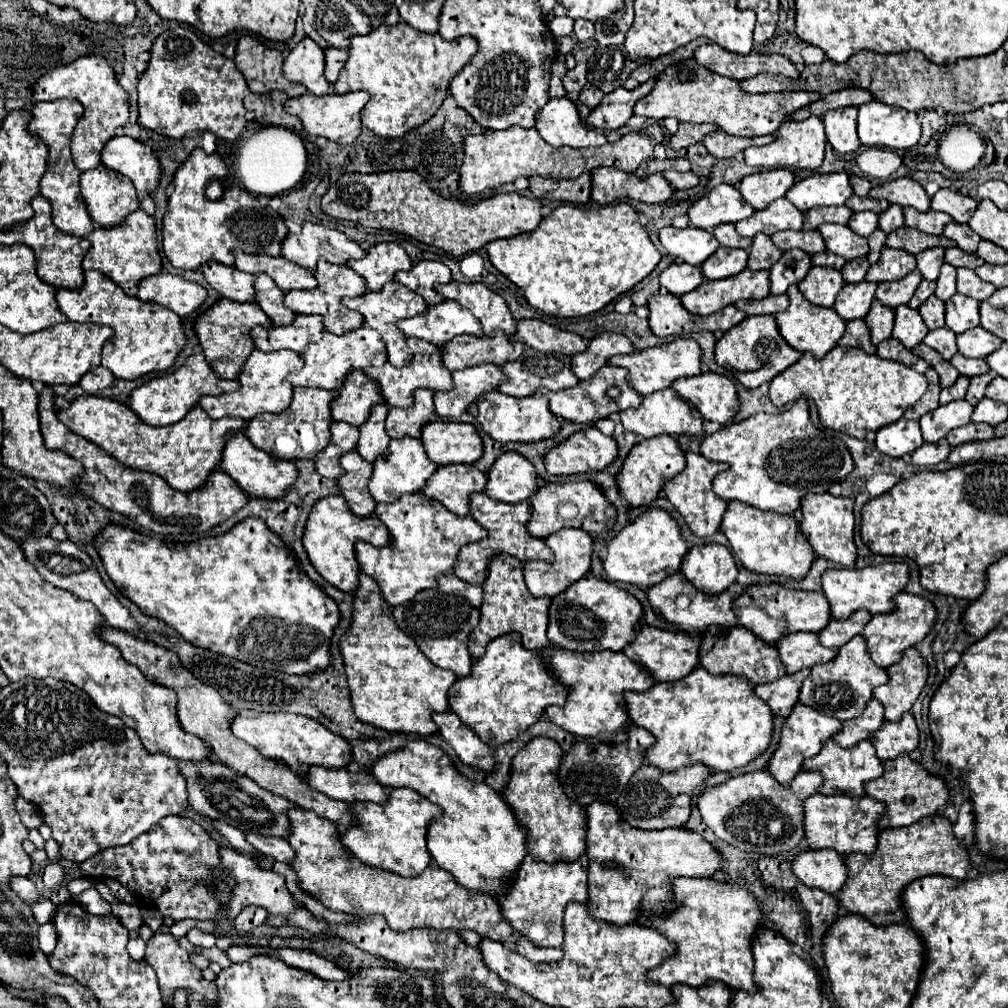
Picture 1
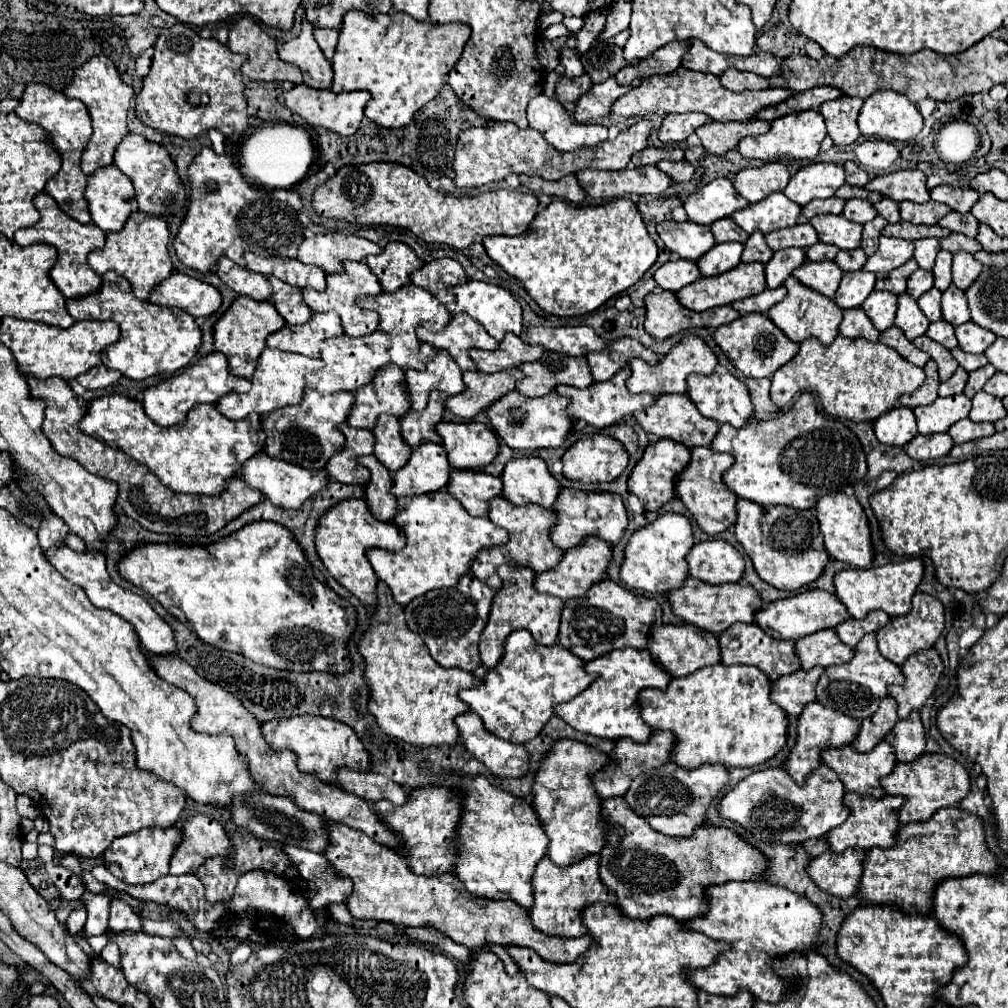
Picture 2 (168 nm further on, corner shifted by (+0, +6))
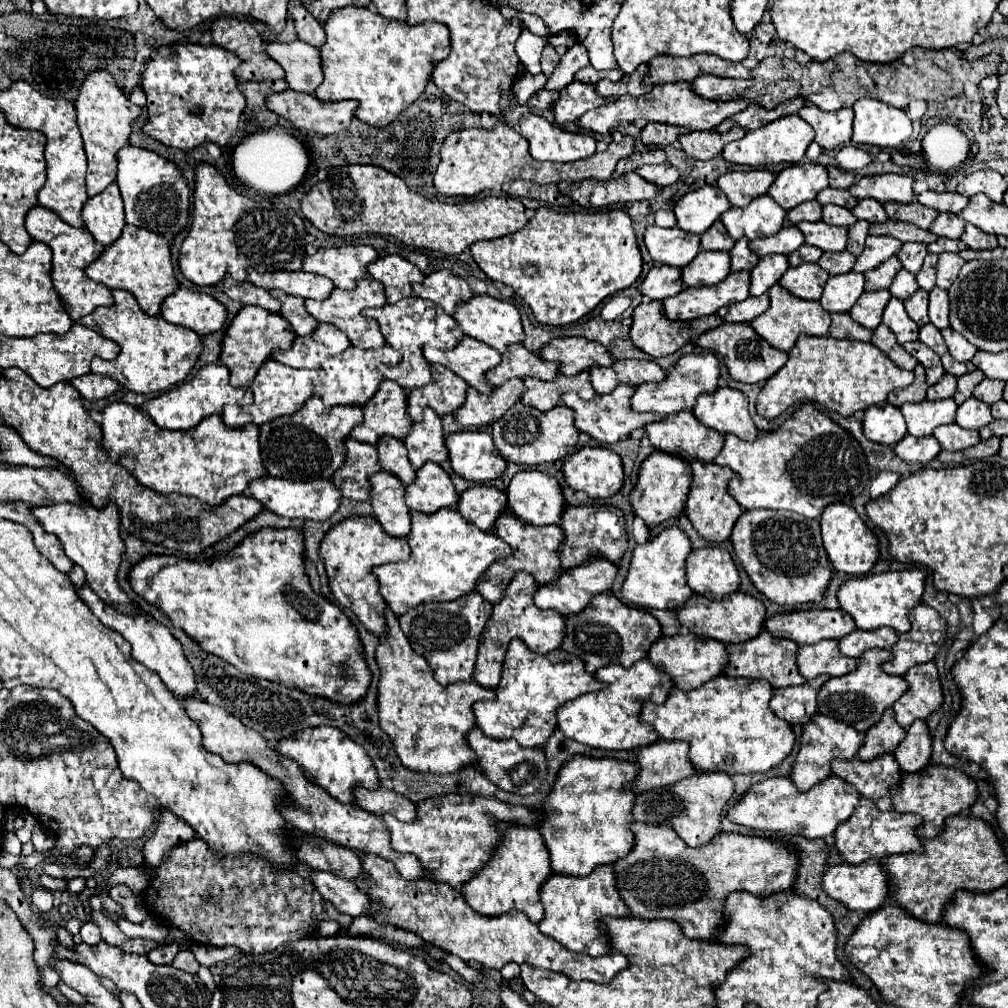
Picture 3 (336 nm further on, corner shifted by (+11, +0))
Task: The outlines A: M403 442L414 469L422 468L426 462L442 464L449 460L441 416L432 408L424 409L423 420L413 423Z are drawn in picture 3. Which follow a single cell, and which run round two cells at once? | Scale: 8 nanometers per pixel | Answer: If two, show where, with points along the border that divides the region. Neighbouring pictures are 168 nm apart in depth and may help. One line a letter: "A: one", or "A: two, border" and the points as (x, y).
A: one

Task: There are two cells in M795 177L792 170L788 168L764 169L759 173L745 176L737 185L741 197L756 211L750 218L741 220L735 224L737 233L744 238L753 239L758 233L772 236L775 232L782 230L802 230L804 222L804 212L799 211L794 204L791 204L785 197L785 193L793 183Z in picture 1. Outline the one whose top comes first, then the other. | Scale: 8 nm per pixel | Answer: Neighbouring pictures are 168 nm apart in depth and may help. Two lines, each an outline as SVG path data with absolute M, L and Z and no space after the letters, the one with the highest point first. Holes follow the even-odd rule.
M788 168L764 169L745 176L737 187L741 197L755 211L759 211L767 208L774 200L784 198L795 180L793 171Z
M787 198L774 200L764 208L756 211L750 218L735 224L737 233L744 238L753 239L758 233L772 236L782 230L802 230L804 212L799 211Z

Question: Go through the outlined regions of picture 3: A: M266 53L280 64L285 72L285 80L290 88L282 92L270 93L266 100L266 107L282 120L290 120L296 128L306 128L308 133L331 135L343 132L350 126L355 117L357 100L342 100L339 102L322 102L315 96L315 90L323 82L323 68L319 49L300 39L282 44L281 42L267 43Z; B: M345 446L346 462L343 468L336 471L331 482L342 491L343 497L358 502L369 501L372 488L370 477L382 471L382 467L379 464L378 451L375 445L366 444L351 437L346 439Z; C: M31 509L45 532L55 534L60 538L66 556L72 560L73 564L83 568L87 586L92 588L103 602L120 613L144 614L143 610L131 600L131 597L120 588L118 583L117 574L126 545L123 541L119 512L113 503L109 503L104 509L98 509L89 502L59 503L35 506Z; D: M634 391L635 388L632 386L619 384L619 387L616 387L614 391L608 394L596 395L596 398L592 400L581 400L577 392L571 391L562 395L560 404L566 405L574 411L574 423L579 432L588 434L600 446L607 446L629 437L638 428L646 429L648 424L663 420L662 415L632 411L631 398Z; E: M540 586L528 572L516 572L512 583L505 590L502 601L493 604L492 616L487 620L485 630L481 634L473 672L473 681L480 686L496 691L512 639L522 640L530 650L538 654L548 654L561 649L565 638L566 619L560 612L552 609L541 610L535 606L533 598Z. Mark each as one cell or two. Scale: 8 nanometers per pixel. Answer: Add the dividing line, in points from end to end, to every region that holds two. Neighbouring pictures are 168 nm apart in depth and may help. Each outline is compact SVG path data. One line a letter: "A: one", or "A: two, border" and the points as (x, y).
A: two, border (289, 89), (302, 92), (314, 95)
B: one
C: one
D: one
E: one

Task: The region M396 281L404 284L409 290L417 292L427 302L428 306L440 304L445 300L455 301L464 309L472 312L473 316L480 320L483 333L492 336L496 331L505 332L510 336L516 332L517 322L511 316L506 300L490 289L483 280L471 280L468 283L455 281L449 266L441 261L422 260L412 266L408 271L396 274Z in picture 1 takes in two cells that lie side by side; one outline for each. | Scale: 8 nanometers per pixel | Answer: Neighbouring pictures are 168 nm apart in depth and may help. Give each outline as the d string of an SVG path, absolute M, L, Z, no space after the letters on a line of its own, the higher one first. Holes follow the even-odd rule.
M422 260L408 271L396 274L396 281L420 294L428 306L434 306L446 300L439 295L437 287L440 284L451 283L453 279L449 266L441 261L432 260Z
M453 279L451 283L438 285L437 291L446 300L455 301L472 312L480 320L485 335L492 336L496 331L510 336L515 334L517 322L511 316L506 300L483 280L459 283Z

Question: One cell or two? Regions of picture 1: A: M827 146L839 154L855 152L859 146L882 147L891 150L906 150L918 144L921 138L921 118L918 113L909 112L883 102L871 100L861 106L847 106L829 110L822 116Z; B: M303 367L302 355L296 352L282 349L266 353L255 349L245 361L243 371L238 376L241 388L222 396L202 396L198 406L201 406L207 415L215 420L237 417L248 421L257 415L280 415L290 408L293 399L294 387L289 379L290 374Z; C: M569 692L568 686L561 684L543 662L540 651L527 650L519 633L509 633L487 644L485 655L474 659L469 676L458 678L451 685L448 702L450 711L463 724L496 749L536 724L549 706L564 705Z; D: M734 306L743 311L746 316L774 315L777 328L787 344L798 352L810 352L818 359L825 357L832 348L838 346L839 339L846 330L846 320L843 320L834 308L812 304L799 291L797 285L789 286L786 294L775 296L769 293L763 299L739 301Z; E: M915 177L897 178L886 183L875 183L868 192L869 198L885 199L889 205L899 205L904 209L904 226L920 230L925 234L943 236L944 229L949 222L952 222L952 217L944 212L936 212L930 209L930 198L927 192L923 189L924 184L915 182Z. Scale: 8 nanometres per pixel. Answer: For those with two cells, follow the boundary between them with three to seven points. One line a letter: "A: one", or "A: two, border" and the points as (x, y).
A: two, border (858, 107), (856, 131), (861, 144)
B: one
C: one
D: two, border (786, 294), (788, 305), (774, 315)
E: two, border (903, 208), (911, 206), (920, 211), (930, 209)

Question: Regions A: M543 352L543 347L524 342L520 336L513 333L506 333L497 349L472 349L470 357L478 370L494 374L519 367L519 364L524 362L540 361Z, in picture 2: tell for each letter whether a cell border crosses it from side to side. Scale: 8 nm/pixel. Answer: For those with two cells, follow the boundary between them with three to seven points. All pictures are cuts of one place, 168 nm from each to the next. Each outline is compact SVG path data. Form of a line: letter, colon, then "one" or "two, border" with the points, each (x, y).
A: one

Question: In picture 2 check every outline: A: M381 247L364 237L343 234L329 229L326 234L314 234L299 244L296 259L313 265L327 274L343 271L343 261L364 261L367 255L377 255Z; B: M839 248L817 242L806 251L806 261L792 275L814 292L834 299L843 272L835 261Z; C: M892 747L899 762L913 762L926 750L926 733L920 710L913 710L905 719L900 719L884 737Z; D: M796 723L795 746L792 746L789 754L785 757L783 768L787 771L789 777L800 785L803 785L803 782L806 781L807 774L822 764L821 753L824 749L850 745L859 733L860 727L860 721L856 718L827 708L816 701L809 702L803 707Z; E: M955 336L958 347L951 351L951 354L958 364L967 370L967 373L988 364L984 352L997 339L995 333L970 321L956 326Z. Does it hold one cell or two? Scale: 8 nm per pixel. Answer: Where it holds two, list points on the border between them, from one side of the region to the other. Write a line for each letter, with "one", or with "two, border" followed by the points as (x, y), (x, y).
A: one
B: two, border (806, 261), (822, 261), (825, 259), (833, 261)
C: one
D: one
E: two, border (958, 347), (971, 353), (983, 353)

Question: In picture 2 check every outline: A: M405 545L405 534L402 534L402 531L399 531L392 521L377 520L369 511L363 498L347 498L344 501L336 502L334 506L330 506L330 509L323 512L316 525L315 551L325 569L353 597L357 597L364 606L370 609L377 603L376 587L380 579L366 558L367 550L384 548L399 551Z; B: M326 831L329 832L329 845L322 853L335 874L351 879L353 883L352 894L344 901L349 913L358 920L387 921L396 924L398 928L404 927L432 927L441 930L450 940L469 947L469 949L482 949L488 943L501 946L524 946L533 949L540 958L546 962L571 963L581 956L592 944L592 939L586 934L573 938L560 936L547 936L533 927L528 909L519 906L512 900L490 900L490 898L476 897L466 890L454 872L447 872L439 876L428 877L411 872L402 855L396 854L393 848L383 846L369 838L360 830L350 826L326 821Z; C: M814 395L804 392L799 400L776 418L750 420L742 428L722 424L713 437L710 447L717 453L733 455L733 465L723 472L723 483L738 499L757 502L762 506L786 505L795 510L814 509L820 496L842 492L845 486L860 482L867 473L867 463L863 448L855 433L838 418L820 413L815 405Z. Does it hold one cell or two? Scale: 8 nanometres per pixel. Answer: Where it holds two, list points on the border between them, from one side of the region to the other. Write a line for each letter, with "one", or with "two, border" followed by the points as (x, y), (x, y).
A: one
B: one
C: one

